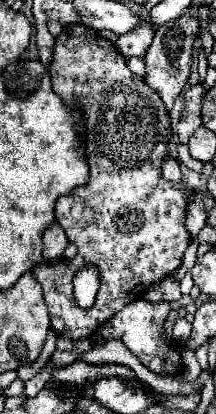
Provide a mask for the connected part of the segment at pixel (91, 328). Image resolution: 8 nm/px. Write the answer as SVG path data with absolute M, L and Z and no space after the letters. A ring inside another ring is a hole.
M71 24L71 26L65 26L63 32L55 38L55 56L53 56L53 62L51 62L51 68L49 68L49 74L51 74L51 82L53 82L53 92L57 96L61 96L63 102L67 102L69 106L77 108L77 112L81 114L81 122L83 122L83 128L85 134L83 138L85 140L85 160L87 160L87 166L89 166L89 182L75 188L73 192L69 192L67 196L59 196L57 198L57 206L55 206L55 220L65 228L67 232L67 238L69 242L73 242L77 246L77 254L75 258L57 258L53 262L43 262L39 264L35 270L33 270L33 276L35 280L43 286L43 296L45 296L45 302L47 302L47 308L49 308L49 316L51 316L51 328L63 336L63 338L71 338L71 340L81 340L81 338L91 338L111 316L115 316L115 312L123 310L131 300L139 300L143 296L143 292L151 286L151 284L157 284L161 282L167 274L171 274L173 270L177 270L181 266L181 258L185 254L185 250L189 248L191 244L191 234L187 232L185 228L185 216L187 216L187 204L189 204L189 196L193 192L193 188L187 184L187 180L181 180L181 182L167 182L163 180L161 176L161 166L165 162L165 158L169 158L169 142L171 142L171 118L169 118L169 112L165 110L165 104L163 100L159 98L159 94L147 86L147 82L139 76L135 76L127 66L125 66L125 58L119 54L119 50L109 42L105 40L103 36L97 34L97 30L85 26L85 24ZM83 264L95 264L101 272L101 288L97 292L97 298L95 298L95 304L85 310L81 306L77 306L75 298L73 298L73 286L71 286L71 278L75 276L75 272L79 268L83 268Z

